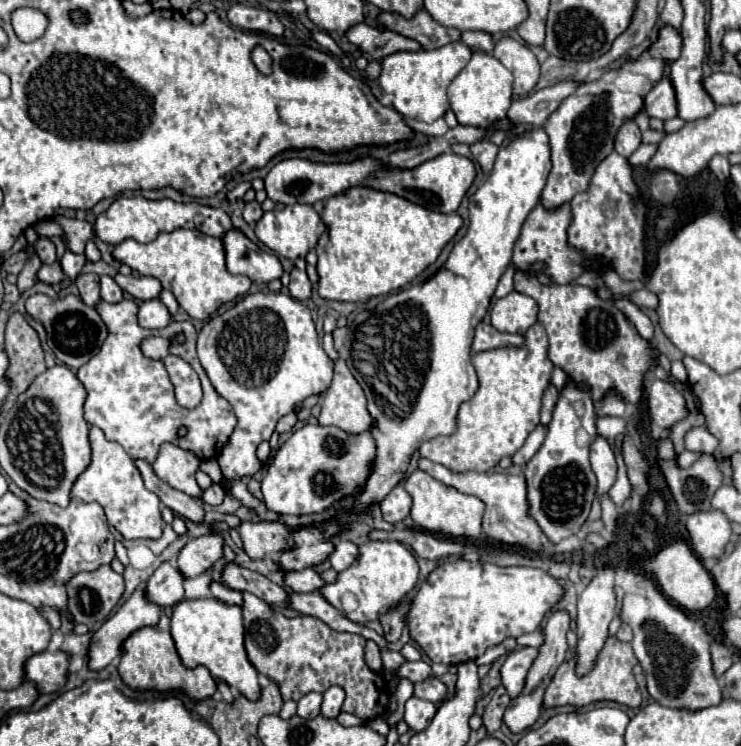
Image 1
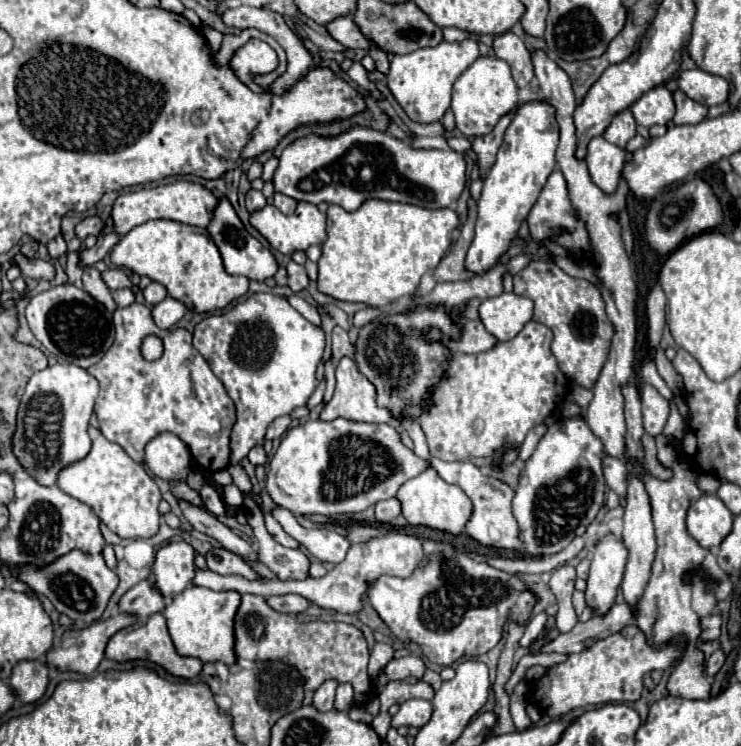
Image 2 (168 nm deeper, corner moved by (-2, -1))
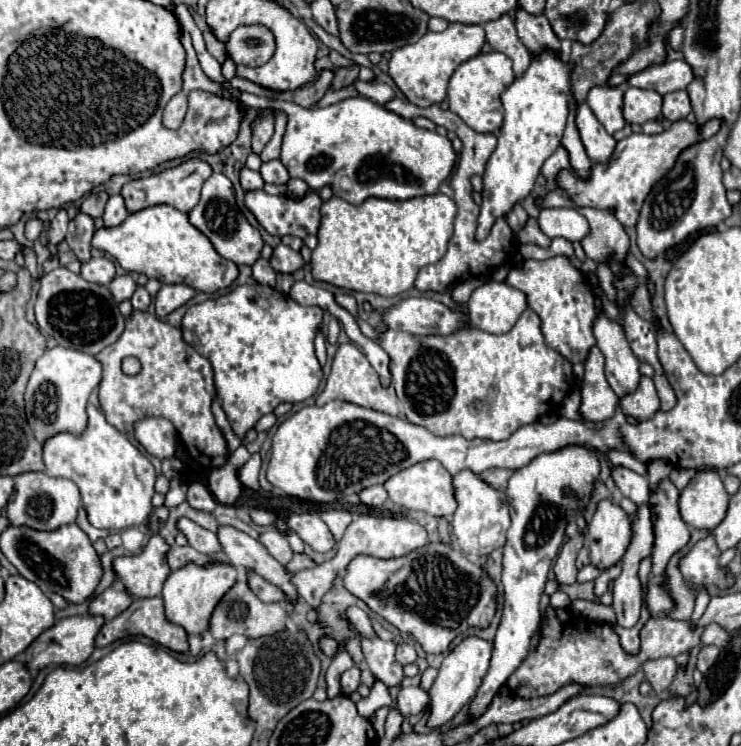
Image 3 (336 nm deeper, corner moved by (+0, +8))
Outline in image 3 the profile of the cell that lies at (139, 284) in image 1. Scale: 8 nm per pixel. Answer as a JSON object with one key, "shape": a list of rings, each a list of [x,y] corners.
{"shape":[[[100,257],[100,259],[90,259],[88,263],[82,265],[82,273],[80,273],[86,281],[92,283],[100,283],[100,285],[108,285],[114,277],[116,277],[116,267],[110,259]]]}

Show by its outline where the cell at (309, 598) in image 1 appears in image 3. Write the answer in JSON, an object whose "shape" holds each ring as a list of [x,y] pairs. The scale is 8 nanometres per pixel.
{"shape":[[[256,573],[248,575],[248,585],[250,585],[250,589],[252,589],[264,603],[284,601],[284,599],[286,599],[286,595],[284,595],[284,591],[282,591],[280,587],[268,583],[264,577],[260,577],[260,575],[256,575]]]}

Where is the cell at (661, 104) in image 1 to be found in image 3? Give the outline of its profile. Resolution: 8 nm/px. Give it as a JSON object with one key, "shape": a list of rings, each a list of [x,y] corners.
{"shape":[[[628,87],[624,91],[624,119],[628,123],[644,125],[662,115],[662,95],[650,89]]]}

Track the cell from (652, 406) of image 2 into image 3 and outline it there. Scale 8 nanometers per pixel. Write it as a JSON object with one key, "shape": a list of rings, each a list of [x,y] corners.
{"shape":[[[642,377],[636,393],[628,395],[628,397],[622,397],[620,405],[622,405],[622,411],[626,415],[636,417],[638,421],[646,421],[646,419],[654,417],[656,411],[660,409],[660,397],[656,393],[656,387],[654,387],[652,379]]]}

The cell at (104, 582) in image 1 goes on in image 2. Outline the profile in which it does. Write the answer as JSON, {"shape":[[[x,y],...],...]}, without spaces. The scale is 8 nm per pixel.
{"shape":[[[70,550],[70,554],[64,554],[50,566],[30,566],[30,570],[16,570],[16,574],[36,594],[48,598],[60,614],[66,614],[74,622],[82,624],[92,624],[102,616],[118,586],[118,576],[106,566],[102,554],[82,554],[82,550]]]}

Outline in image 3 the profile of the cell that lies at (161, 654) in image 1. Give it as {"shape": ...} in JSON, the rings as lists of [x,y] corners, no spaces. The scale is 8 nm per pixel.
{"shape":[[[152,597],[152,599],[134,599],[130,607],[116,617],[112,621],[106,621],[104,627],[100,629],[98,637],[96,637],[96,647],[106,647],[118,639],[124,637],[132,637],[132,635],[144,635],[148,639],[152,639],[158,645],[164,645],[176,653],[188,653],[188,637],[186,631],[178,625],[172,625],[170,621],[166,621],[164,617],[164,603],[160,597]]]}

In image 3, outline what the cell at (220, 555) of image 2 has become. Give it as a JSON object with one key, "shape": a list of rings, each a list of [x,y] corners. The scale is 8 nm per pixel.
{"shape":[[[180,519],[178,521],[178,527],[180,531],[188,537],[188,543],[200,551],[200,553],[206,553],[206,555],[214,555],[214,553],[222,553],[222,545],[216,537],[216,533],[208,531],[208,529],[202,529],[198,527],[196,523],[188,521],[188,519]]]}

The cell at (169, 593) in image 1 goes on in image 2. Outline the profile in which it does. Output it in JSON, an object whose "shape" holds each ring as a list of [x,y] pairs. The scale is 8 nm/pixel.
{"shape":[[[142,580],[136,586],[132,586],[118,602],[120,612],[126,612],[130,616],[134,616],[136,620],[144,622],[150,614],[154,612],[162,612],[164,608],[164,598],[162,594],[158,594],[152,586],[150,580]]]}

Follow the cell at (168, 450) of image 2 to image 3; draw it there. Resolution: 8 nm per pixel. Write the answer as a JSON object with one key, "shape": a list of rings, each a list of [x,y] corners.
{"shape":[[[146,417],[134,427],[136,441],[154,457],[170,459],[176,451],[176,429],[168,419]]]}

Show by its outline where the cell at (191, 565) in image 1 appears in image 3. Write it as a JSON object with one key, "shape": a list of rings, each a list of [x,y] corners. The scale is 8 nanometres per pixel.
{"shape":[[[158,533],[150,537],[148,545],[142,553],[130,557],[118,557],[114,561],[114,569],[118,573],[118,581],[126,585],[134,597],[156,597],[162,593],[162,585],[170,575],[168,565],[170,545]]]}

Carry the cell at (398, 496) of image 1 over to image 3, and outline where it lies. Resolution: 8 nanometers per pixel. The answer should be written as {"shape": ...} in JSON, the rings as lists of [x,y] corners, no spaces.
{"shape":[[[372,485],[360,493],[360,499],[368,507],[382,507],[384,501],[388,499],[388,493],[386,493],[384,485]]]}

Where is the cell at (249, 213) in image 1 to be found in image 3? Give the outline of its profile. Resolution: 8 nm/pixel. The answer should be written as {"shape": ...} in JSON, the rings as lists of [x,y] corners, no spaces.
{"shape":[[[244,167],[244,169],[240,171],[240,185],[242,185],[244,191],[258,191],[258,189],[262,189],[264,181],[262,181],[260,173],[250,171],[250,169]]]}

